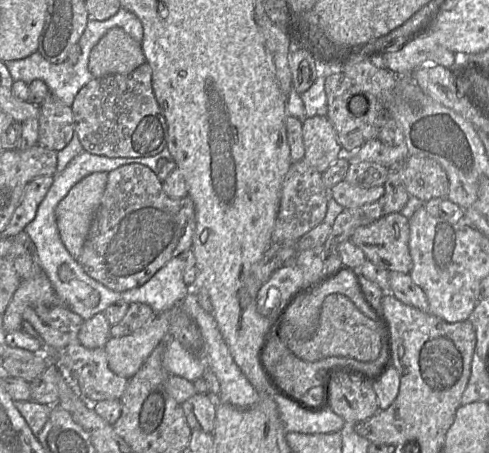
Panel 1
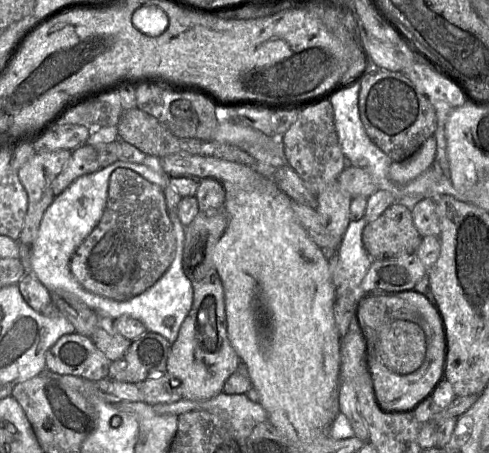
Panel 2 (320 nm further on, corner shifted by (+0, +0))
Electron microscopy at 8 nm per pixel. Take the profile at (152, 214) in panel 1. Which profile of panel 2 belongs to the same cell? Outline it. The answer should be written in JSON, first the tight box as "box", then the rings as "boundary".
{"box":[70,169,176,301],"boundary":[[[117,169],[110,177],[103,215],[73,254],[70,270],[88,291],[126,301],[152,287],[171,265],[176,238],[164,190],[130,169]]]}

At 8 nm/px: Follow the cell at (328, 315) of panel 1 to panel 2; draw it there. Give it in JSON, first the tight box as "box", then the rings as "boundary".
{"box":[359,290,444,409],"boundary":[[[414,290],[378,293],[362,303],[359,317],[365,327],[367,365],[380,407],[406,409],[444,380],[444,325],[435,304],[423,294]]]}

